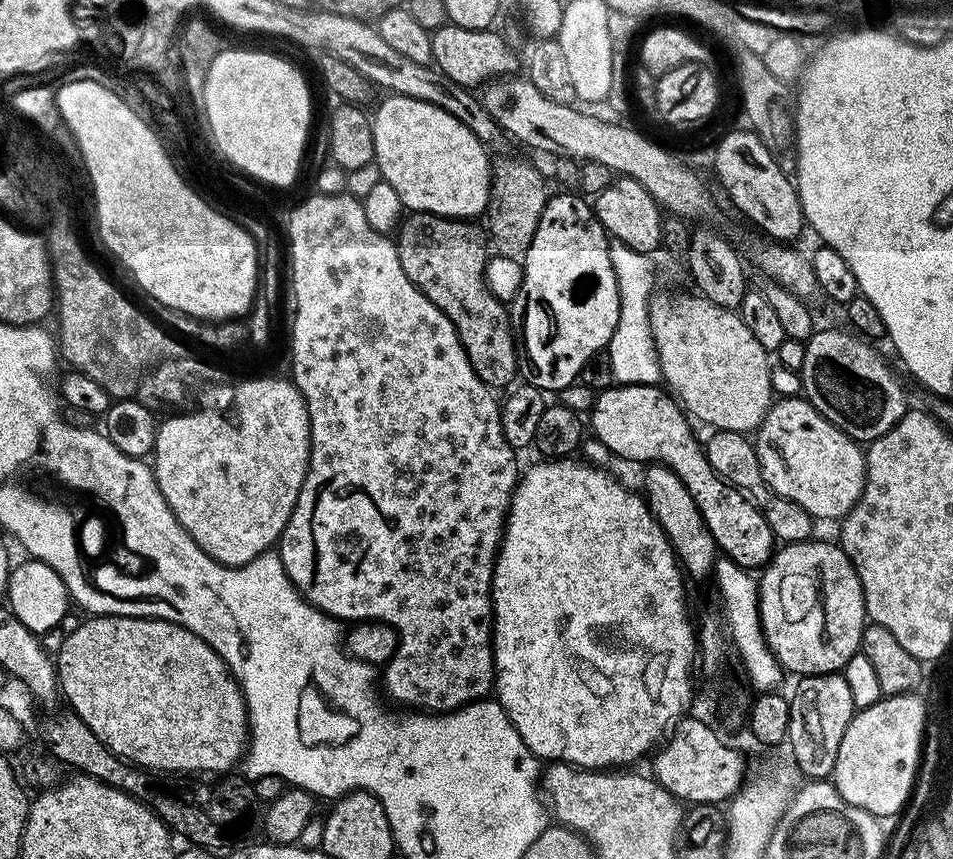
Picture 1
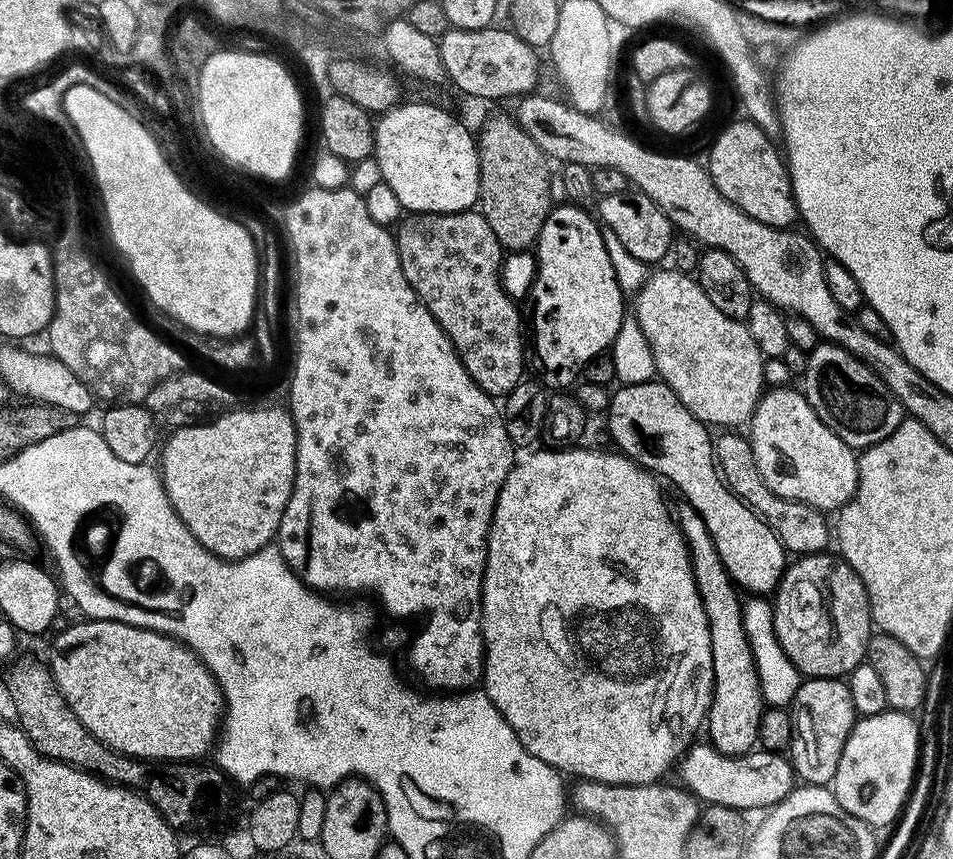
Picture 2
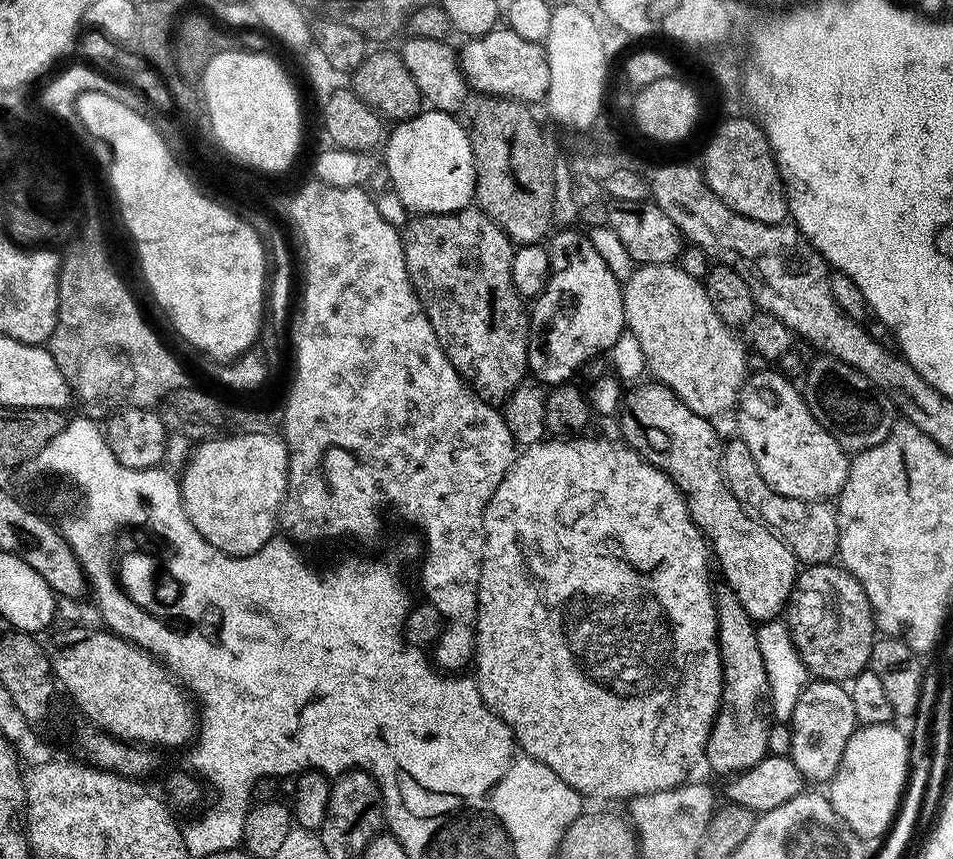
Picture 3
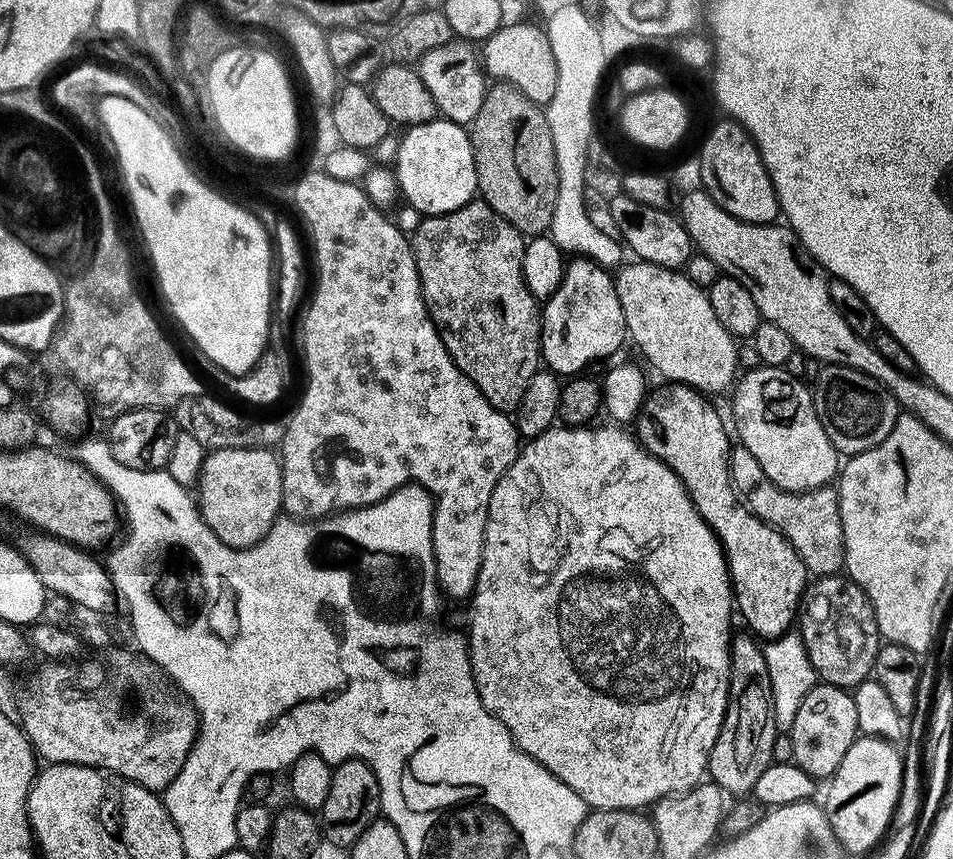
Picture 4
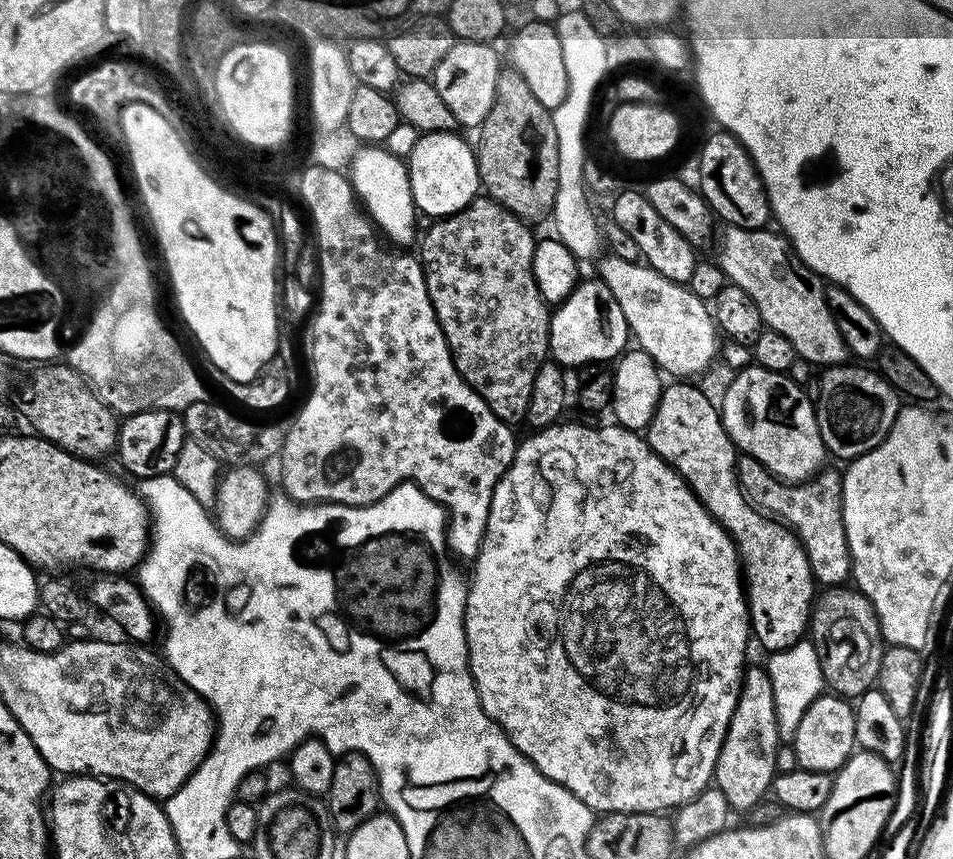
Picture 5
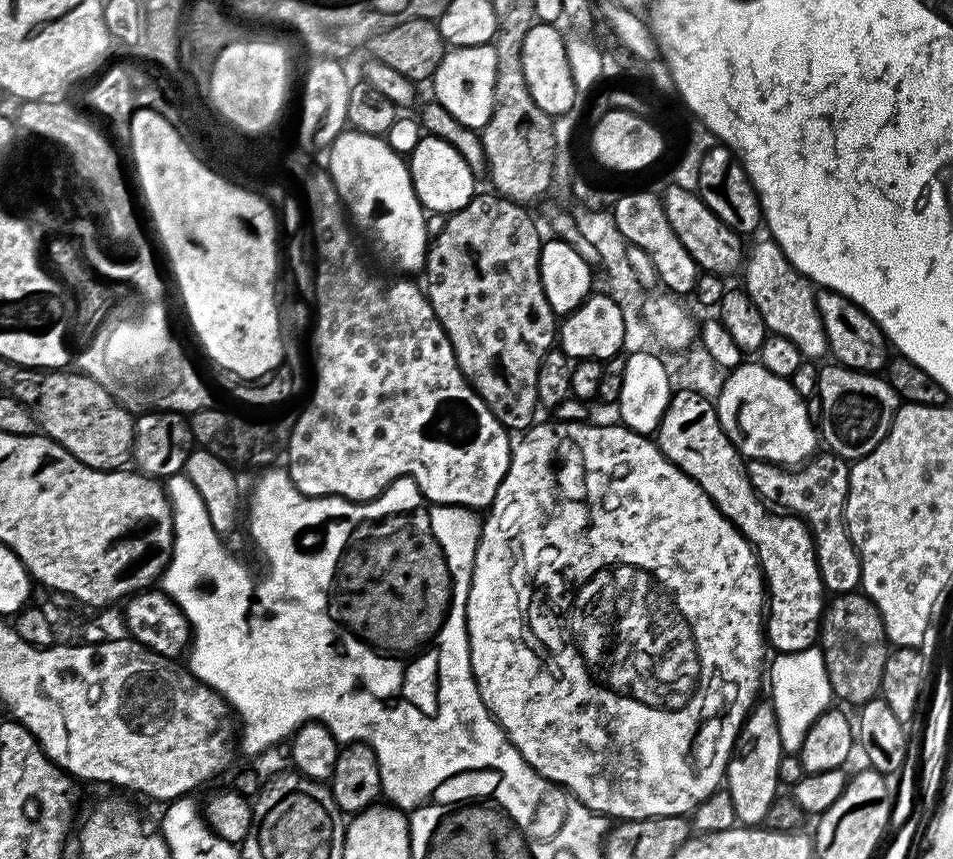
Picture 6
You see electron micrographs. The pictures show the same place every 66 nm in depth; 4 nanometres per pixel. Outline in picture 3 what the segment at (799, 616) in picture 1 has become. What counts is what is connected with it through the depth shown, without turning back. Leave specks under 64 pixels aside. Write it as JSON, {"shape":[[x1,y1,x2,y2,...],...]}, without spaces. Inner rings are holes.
{"shape":[[836,562,807,565,796,577,791,603,820,611,816,620,800,620,790,628,792,645,815,679,850,682,867,669,872,644,878,639,878,629,875,619,865,611,868,599,864,597,862,586,845,568],[847,608,856,609,846,613,844,620,839,620,836,616,842,615]]}

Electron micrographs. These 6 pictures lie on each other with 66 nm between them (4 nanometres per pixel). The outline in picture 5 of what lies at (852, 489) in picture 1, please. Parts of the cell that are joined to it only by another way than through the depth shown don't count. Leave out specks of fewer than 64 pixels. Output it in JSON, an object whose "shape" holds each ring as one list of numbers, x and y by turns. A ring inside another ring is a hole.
{"shape":[[749,366,729,382,724,401,718,404,720,420,737,449,761,460,775,476,789,482,812,479,821,471,820,452,825,451,813,397,804,391,785,373],[791,456,801,461,788,460]]}

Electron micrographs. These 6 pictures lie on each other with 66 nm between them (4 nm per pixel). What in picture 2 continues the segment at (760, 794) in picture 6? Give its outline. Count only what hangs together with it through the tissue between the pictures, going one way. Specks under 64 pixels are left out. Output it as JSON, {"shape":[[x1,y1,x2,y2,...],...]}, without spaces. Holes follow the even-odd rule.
{"shape":[[680,502,674,508,674,519,680,528,680,534,688,547,688,557,692,563,692,573,698,594,702,598,702,606,706,610,706,622,710,626,710,654,712,655,712,701,708,707,706,729,707,743,727,756,745,756,758,744,758,722,765,710,764,695,760,689,758,670,754,662,754,654,750,650,750,642,744,629,744,607,738,589,732,583,730,574,714,547,714,538,710,538,710,530,706,530,706,522,702,522,702,514,694,510,694,506]]}

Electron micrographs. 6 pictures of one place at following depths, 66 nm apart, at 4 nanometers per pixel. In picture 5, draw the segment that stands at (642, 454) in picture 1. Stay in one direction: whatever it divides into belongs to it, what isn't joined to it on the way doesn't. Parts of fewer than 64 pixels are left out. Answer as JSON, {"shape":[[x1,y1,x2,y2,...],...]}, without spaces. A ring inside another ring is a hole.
{"shape":[[672,382,672,385,665,387,660,394,660,401,658,406,654,410,652,415,652,420,648,424,646,429,646,439,648,445,662,457,662,459,667,462,675,472,688,483,689,488,692,489,692,492,696,497,702,502,704,509,708,511,710,515,715,518,719,524,726,529,729,536,732,537,732,540,736,544,736,552,740,556,740,566,742,569,742,579,744,581,744,591,746,593,746,599,748,601,748,618,750,621,750,632,754,637,755,643,756,640,765,648,765,653,771,654,774,652,781,652,786,650,790,646,794,646,800,640,805,639,806,633,809,631,808,628,808,615,812,612,812,604,814,608,814,597,818,592,818,585,815,580,812,579,812,571,810,570,810,562,806,558,806,550,798,542,798,538,793,534,791,530,785,528,779,520,772,519,771,516,766,516,764,513,760,512,758,509,752,507,748,503,748,499,744,497,744,492,740,489,740,483,736,477,736,461,738,459,738,449,735,444,732,443,730,437,728,437,728,431,724,429,724,424,720,420,720,409,712,400,703,392,700,388,695,388,695,383,692,382]]}

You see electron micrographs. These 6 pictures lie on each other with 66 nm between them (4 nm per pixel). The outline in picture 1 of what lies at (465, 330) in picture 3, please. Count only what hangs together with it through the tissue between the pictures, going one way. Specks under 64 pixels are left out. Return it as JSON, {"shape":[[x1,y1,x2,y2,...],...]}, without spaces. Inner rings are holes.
{"shape":[[409,211,399,221,394,243,406,278,450,318,470,358,470,366,474,366,474,374,489,388,499,390,503,384,511,385,511,380,518,376,514,324,508,321,505,301,494,298,490,286,486,286,490,252,481,229,479,232,472,224,475,223,464,218]]}

